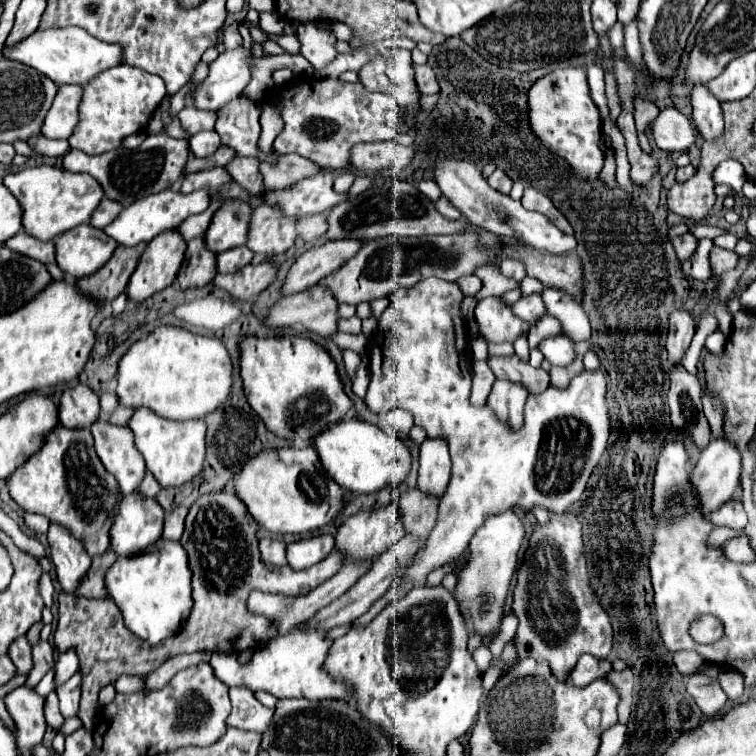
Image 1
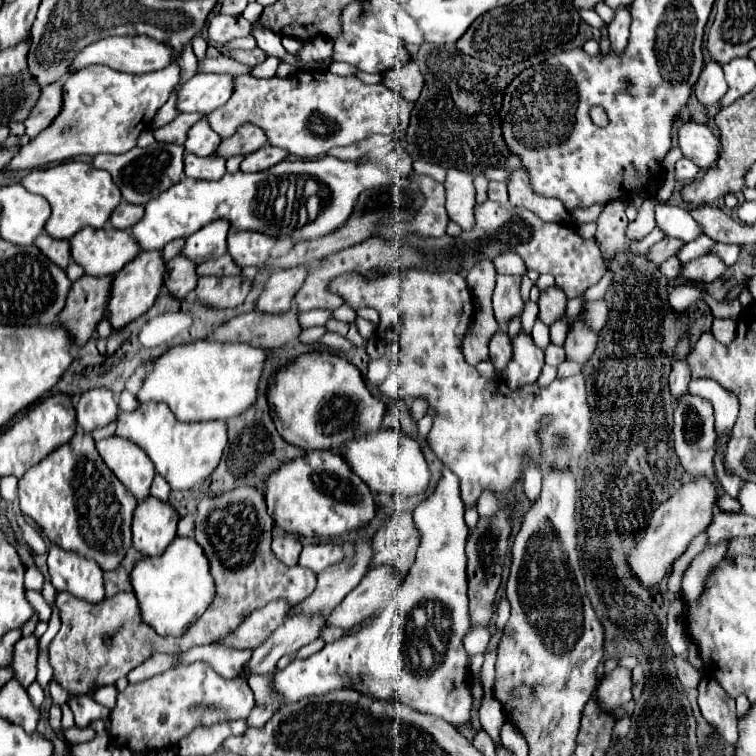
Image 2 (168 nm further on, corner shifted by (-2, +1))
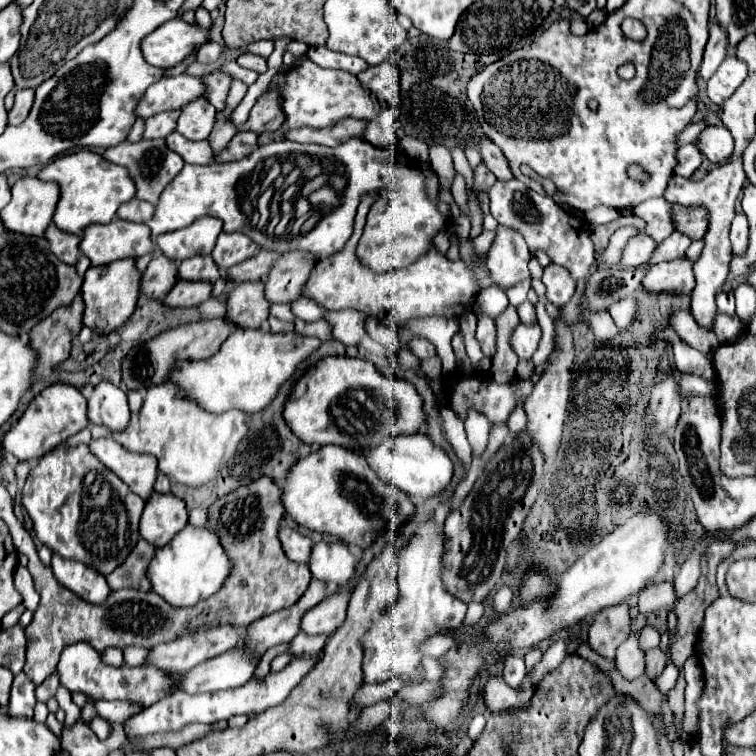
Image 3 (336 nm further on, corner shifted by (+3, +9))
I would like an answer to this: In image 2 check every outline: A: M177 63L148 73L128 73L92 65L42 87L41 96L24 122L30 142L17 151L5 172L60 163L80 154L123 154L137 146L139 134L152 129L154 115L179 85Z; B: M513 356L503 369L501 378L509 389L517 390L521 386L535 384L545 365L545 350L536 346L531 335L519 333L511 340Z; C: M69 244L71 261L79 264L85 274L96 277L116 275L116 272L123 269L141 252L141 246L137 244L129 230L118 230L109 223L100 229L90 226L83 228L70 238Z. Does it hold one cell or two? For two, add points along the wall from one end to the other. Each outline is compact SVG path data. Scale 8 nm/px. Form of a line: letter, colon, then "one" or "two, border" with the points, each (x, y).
A: two, border (65, 79), (62, 93), (63, 103), (59, 112), (43, 130), (30, 139)
B: one
C: one

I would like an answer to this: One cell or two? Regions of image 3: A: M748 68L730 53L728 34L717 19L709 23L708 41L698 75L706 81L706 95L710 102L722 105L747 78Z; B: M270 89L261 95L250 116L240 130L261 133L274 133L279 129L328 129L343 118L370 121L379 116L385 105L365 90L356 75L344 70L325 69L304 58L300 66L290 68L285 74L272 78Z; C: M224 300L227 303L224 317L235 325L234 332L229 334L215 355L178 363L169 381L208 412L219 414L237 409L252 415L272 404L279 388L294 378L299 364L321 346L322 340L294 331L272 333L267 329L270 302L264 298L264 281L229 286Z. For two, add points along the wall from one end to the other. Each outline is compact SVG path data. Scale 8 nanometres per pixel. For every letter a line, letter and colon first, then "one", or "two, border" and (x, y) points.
A: two, border (729, 52), (718, 67), (707, 81)
B: two, border (271, 88), (277, 87), (279, 89), (280, 108), (284, 115), (284, 127)
C: two, border (235, 329), (251, 328), (266, 329)

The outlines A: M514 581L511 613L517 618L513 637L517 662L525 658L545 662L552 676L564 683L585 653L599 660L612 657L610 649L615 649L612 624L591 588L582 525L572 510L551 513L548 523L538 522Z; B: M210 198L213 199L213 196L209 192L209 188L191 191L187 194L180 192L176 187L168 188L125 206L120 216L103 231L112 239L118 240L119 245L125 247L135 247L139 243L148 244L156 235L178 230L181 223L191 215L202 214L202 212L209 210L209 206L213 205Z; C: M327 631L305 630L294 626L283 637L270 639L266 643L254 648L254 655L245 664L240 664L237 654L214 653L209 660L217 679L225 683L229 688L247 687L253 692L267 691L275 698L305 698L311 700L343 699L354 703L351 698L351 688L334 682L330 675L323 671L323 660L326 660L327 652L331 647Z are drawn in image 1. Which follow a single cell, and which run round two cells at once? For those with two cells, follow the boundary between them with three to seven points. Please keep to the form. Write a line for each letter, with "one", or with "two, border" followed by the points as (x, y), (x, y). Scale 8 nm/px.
A: one
B: one
C: one

